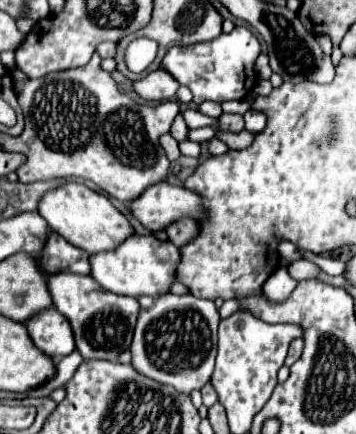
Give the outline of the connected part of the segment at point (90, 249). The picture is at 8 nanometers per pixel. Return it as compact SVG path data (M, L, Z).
M65 183L45 193L37 211L53 231L65 237L71 245L93 255L101 251L113 251L119 247L119 243L123 243L123 239L135 235L135 229L127 217L117 207L113 207L103 193L91 191L83 183Z

